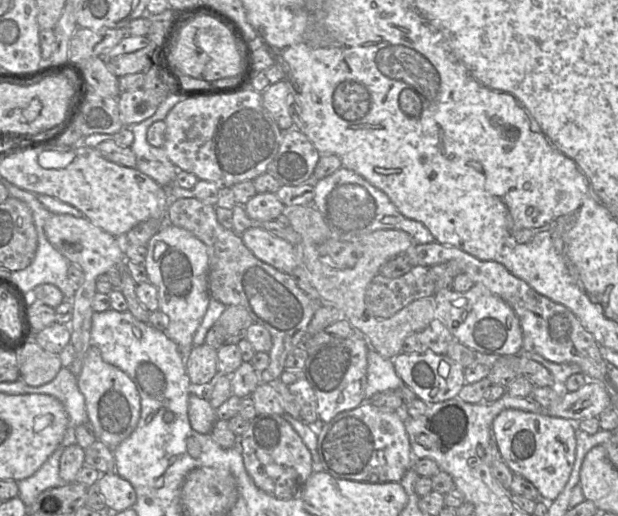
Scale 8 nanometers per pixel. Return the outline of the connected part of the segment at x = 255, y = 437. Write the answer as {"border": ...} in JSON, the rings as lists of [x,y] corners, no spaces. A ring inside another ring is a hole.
{"border":[[[257,415],[239,438],[238,445],[245,469],[255,485],[277,499],[290,500],[299,496],[313,473],[310,451],[298,433],[280,415]]]}

